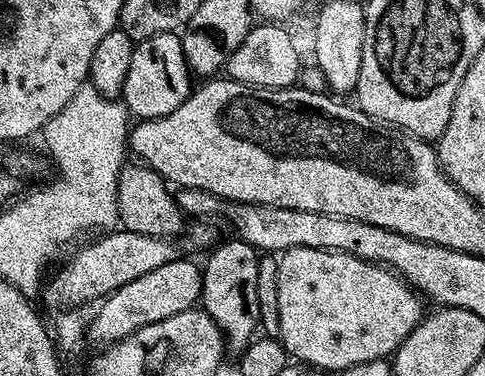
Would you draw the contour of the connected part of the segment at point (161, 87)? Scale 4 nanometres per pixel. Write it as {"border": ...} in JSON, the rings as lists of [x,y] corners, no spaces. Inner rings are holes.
{"border":[[[174,32],[155,36],[151,41],[138,41],[133,50],[133,62],[129,62],[129,74],[125,74],[122,103],[128,113],[139,120],[152,120],[173,114],[181,102],[193,91],[193,73],[187,65],[182,39]]]}

